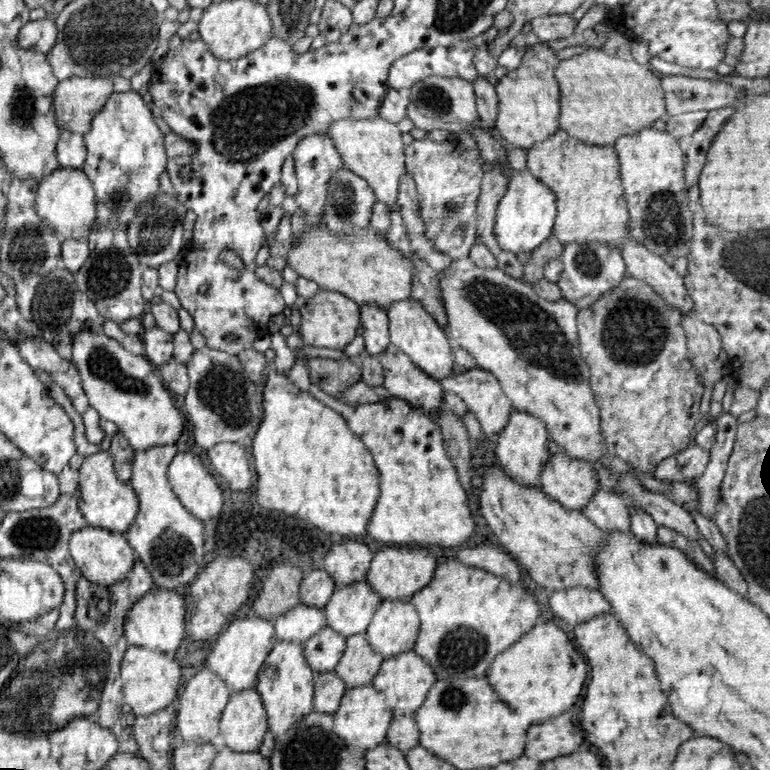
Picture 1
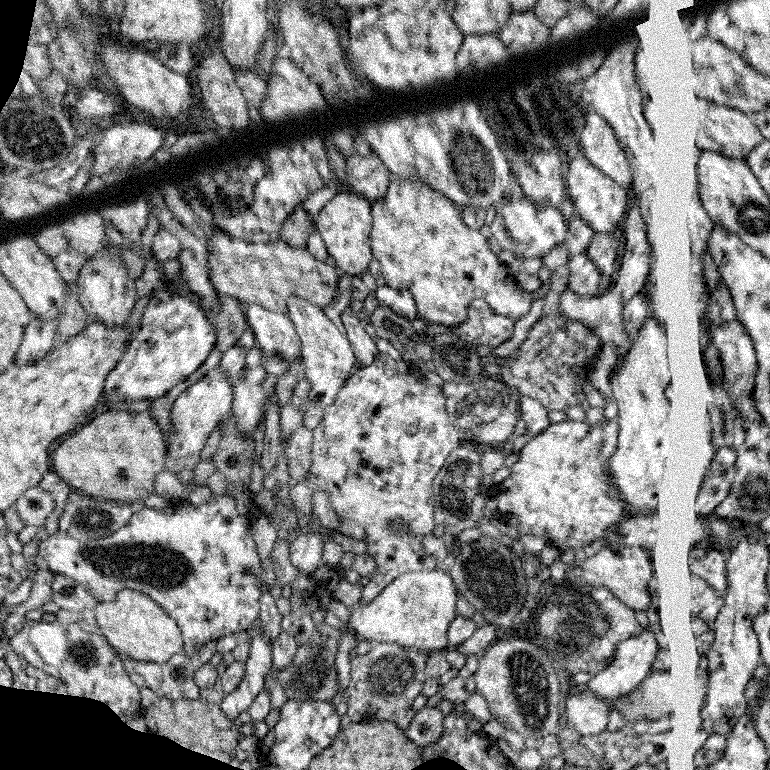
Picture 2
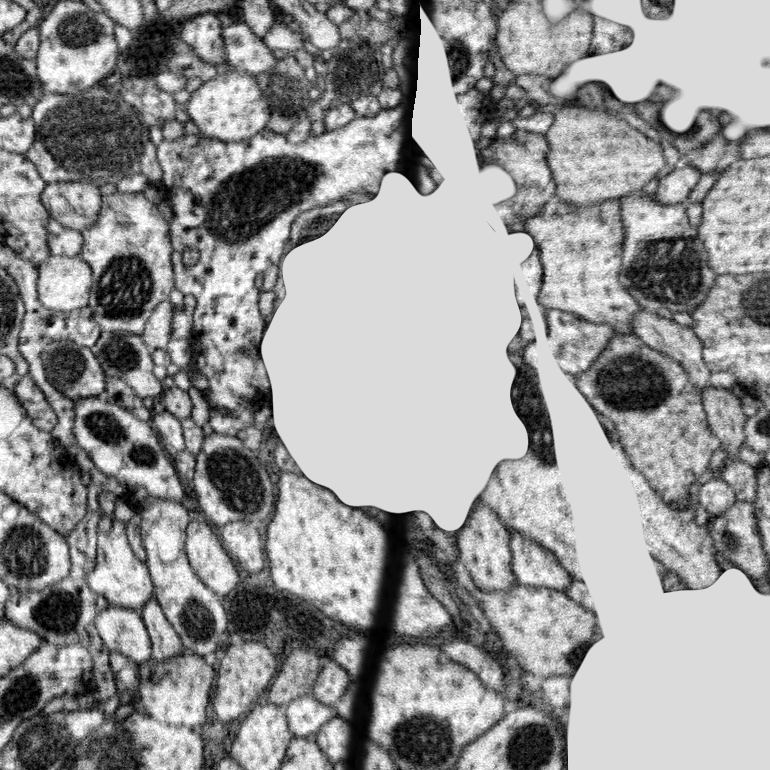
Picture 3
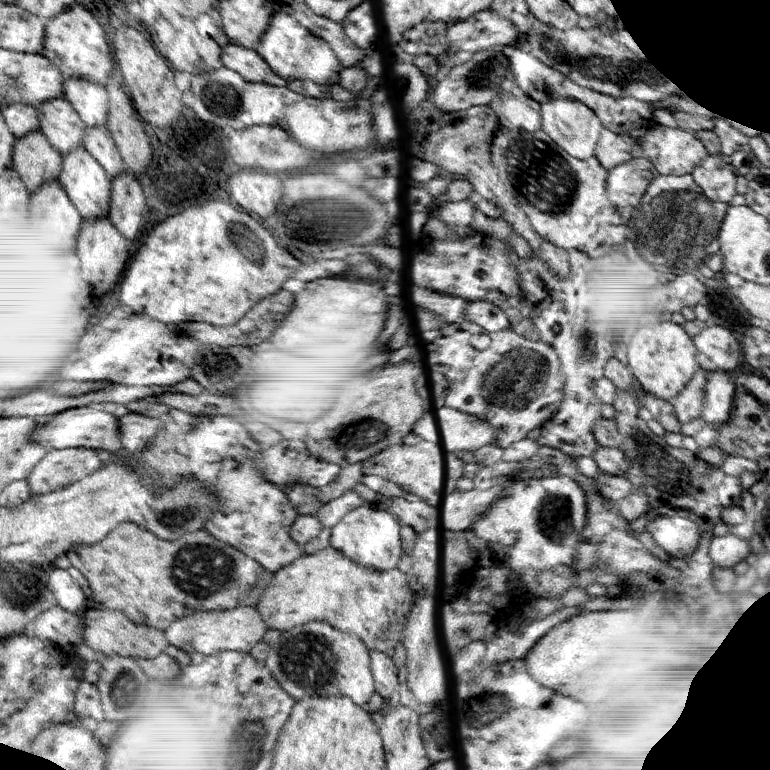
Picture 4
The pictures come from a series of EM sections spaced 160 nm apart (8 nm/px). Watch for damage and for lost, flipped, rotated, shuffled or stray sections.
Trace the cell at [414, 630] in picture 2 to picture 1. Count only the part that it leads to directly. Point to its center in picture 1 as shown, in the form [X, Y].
[232, 29]

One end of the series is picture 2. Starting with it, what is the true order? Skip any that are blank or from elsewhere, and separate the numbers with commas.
2, 4, 3, 1

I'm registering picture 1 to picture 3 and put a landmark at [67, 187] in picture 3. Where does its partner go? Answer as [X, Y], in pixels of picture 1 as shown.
[85, 90]

